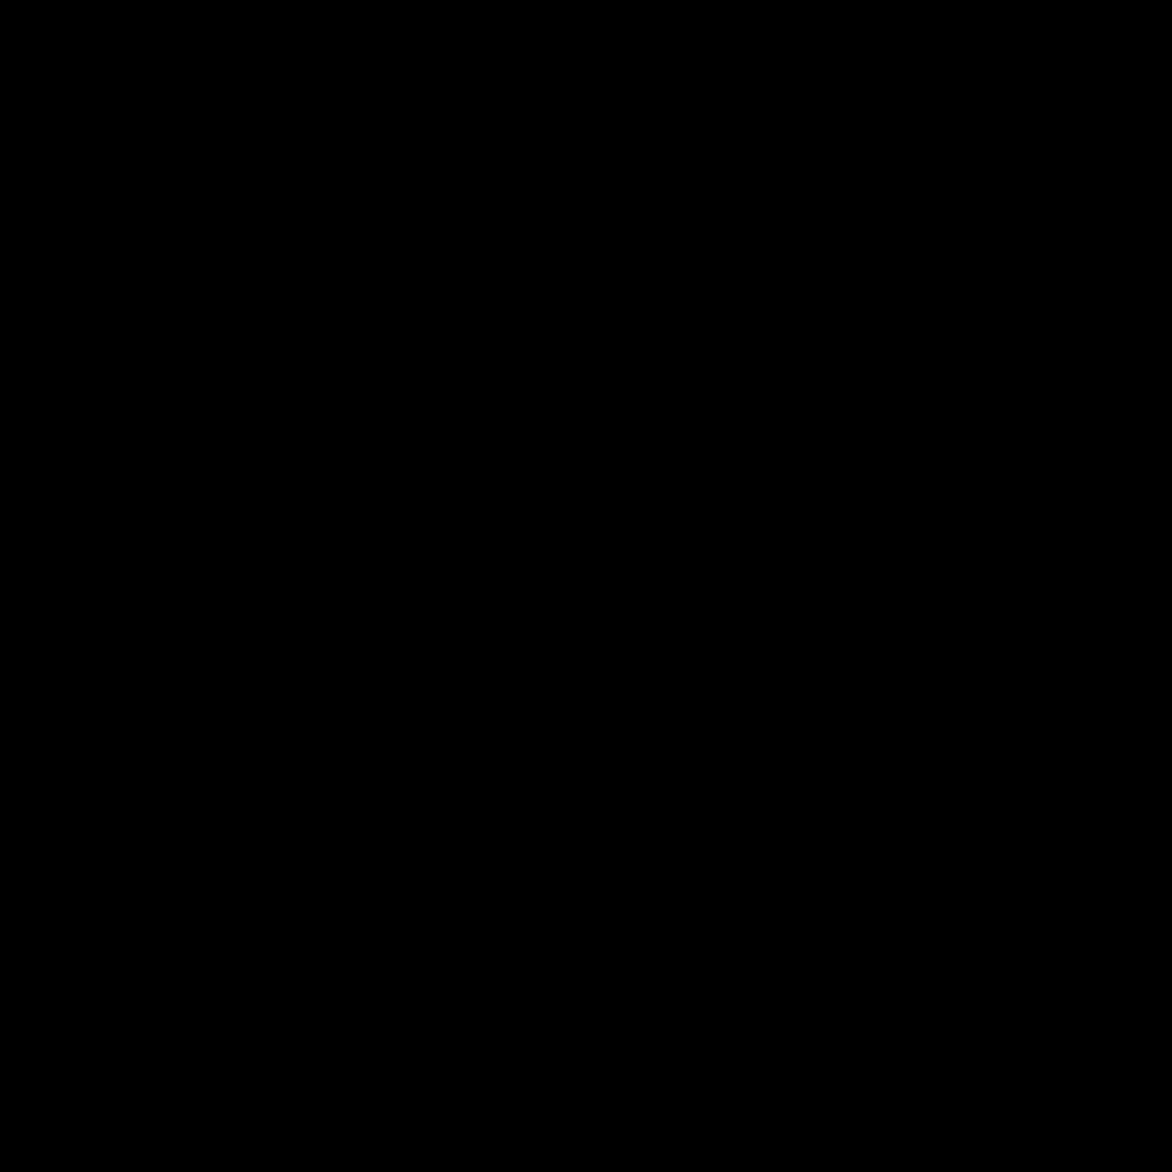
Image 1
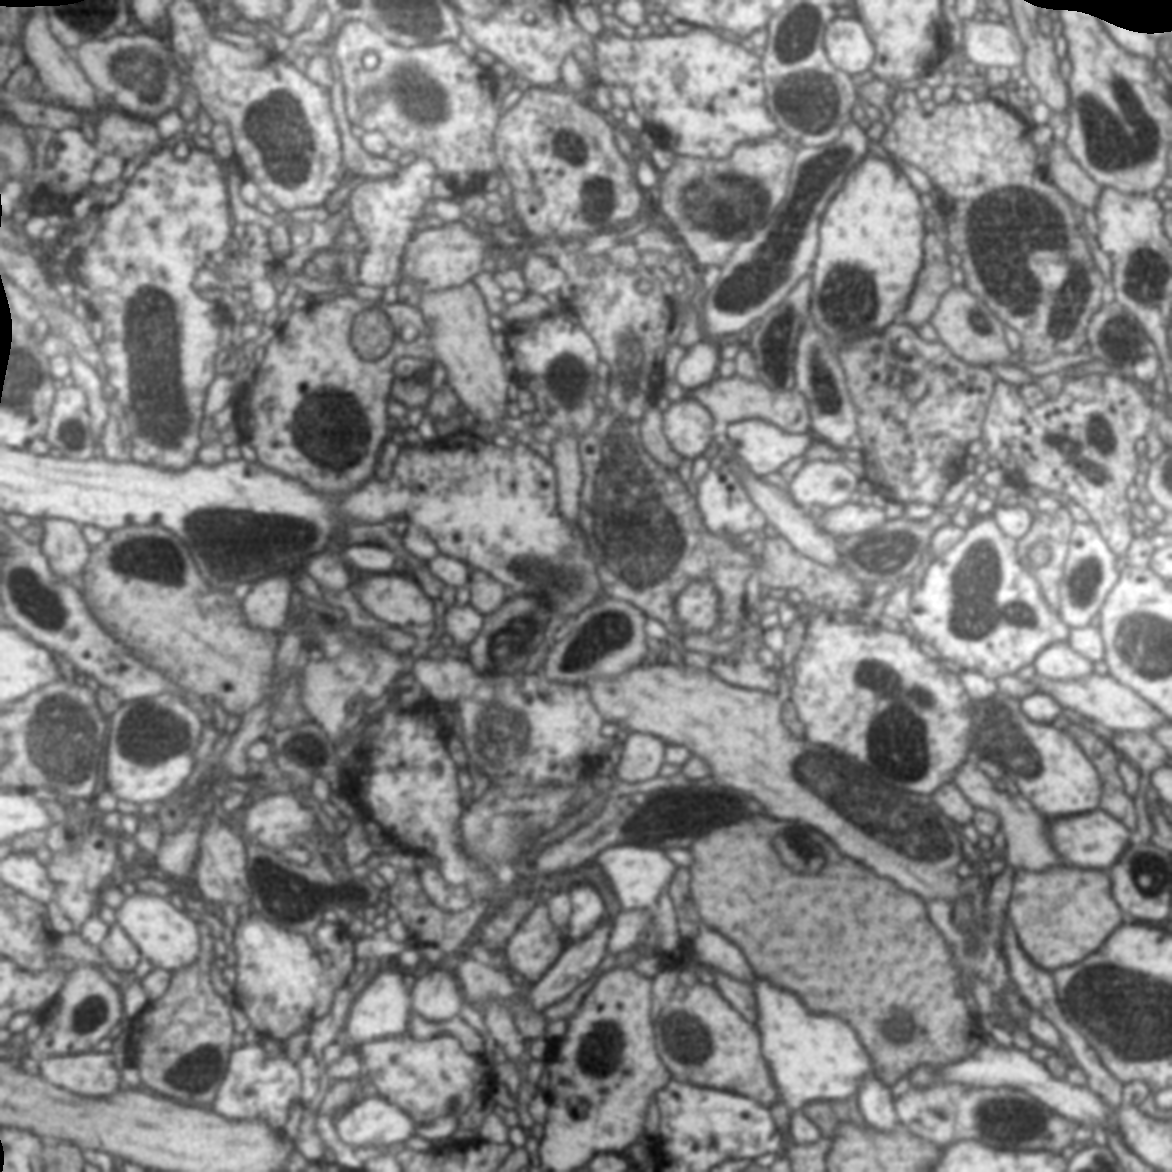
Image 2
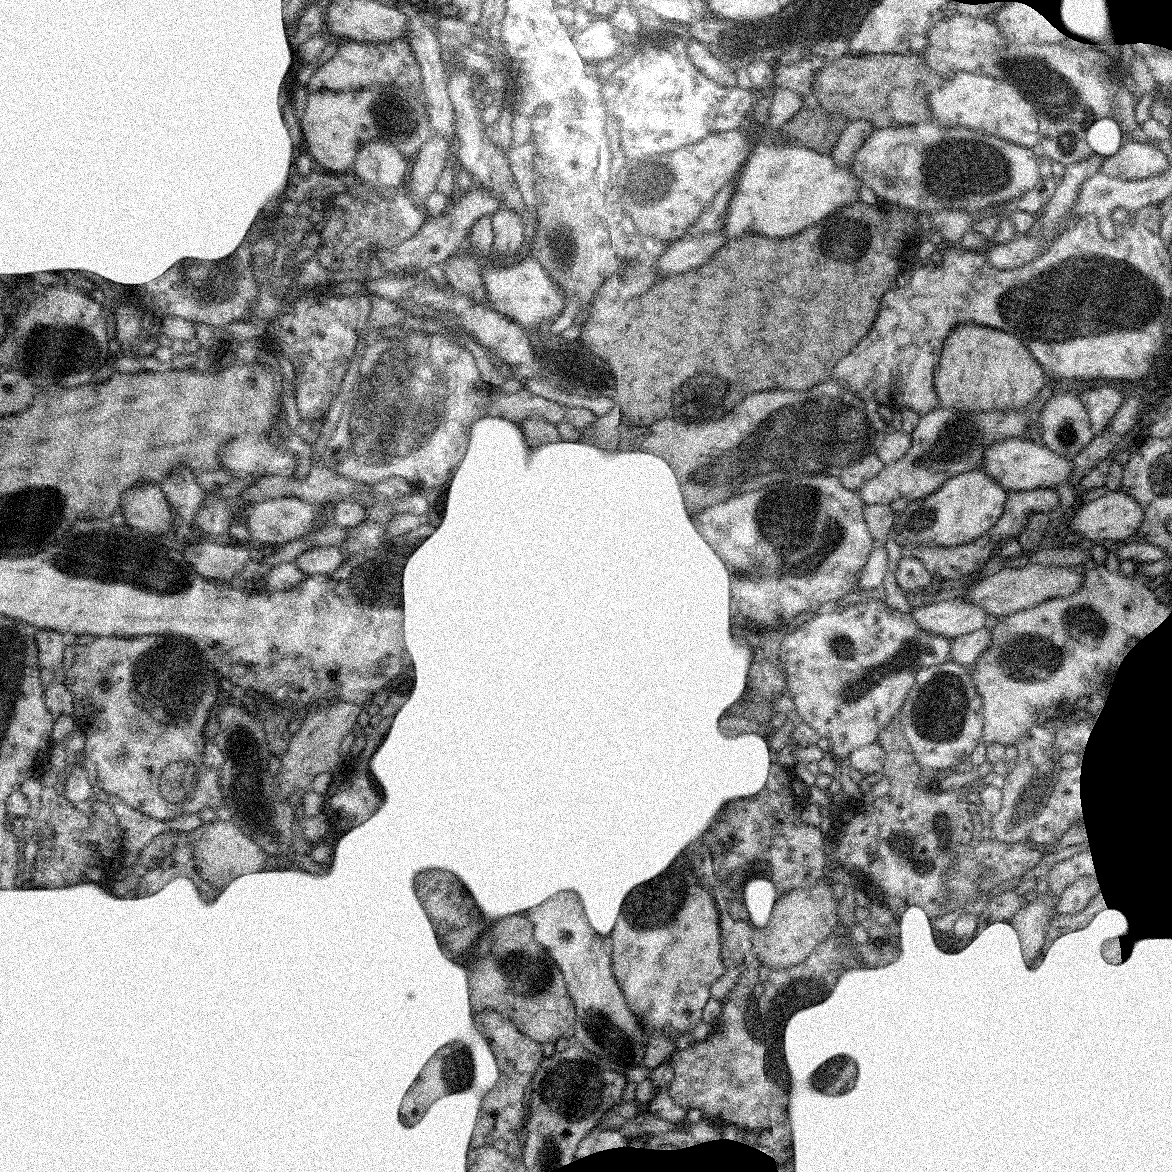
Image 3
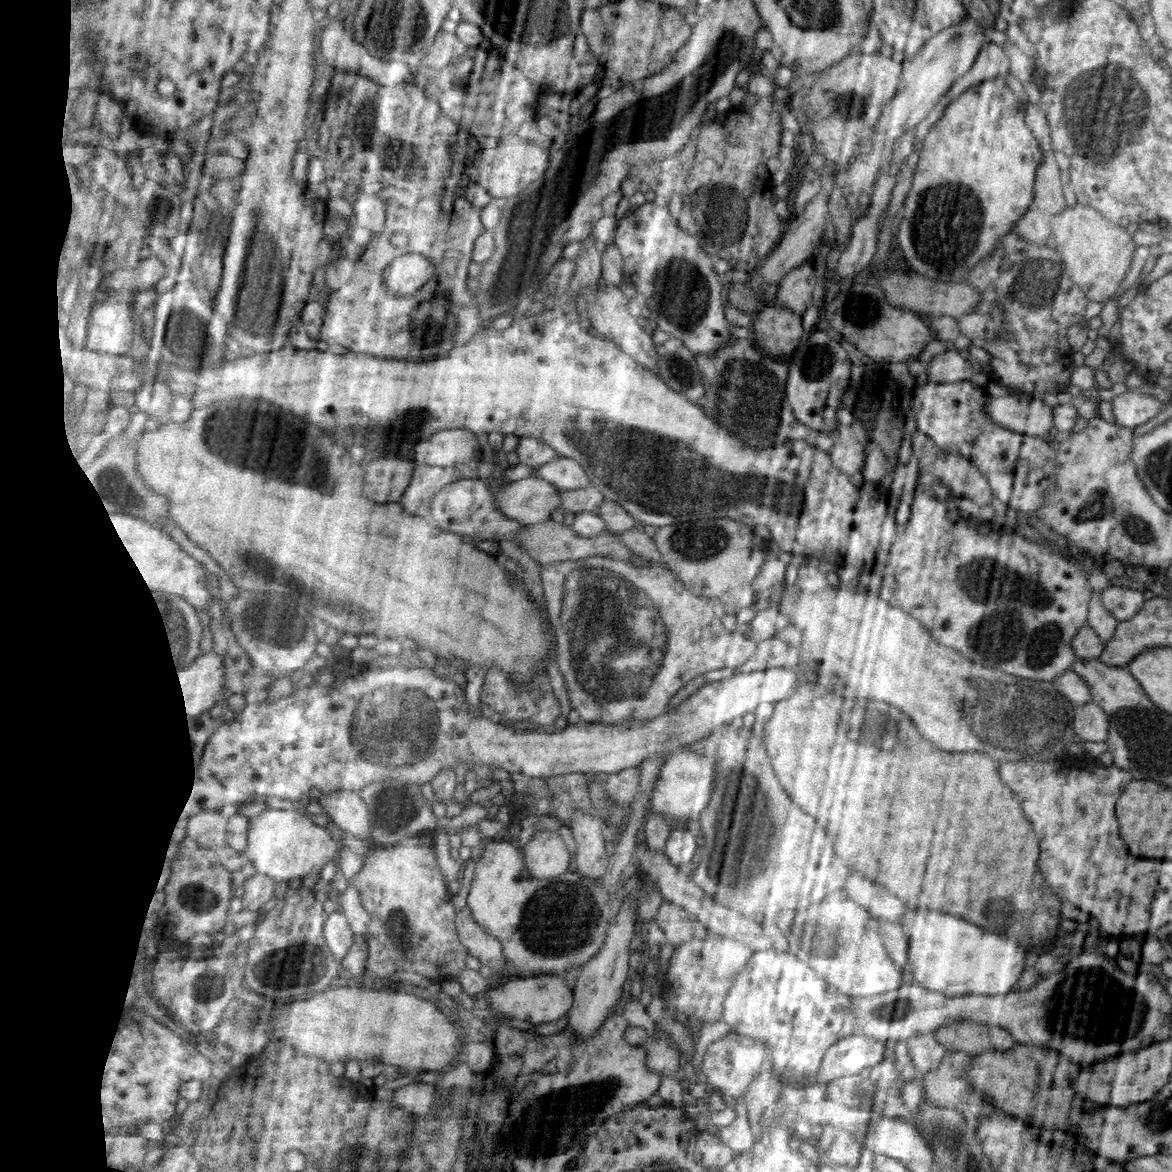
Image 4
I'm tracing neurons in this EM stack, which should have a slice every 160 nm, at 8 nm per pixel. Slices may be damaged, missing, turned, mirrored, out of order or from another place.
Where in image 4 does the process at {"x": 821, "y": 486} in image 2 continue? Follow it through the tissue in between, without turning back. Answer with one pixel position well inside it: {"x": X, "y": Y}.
{"x": 947, "y": 368}

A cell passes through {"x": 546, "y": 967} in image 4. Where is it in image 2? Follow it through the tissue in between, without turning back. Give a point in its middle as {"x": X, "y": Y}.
{"x": 382, "y": 1009}

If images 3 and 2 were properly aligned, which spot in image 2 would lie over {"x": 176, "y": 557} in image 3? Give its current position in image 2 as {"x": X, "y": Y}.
{"x": 316, "y": 552}

